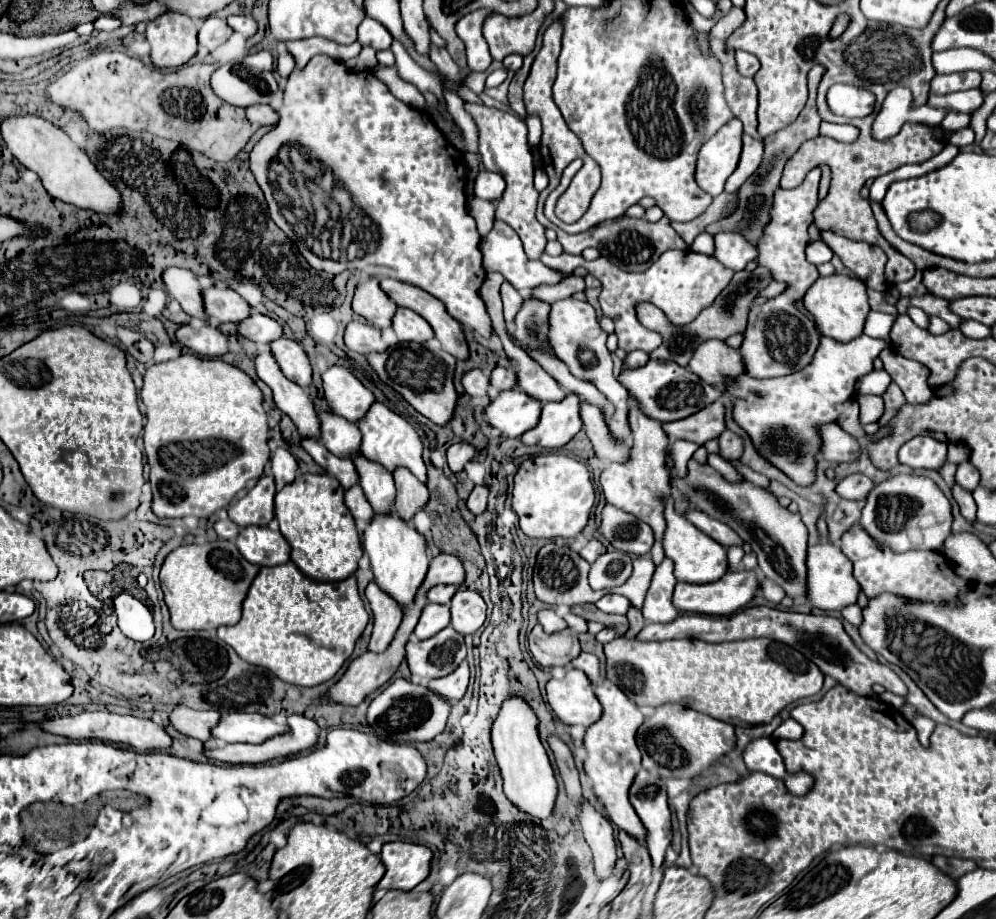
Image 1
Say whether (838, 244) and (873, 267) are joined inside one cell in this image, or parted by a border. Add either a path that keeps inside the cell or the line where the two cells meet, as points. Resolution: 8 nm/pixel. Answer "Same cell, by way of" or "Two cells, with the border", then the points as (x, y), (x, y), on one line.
Same cell, by way of (843, 250), (854, 250)

